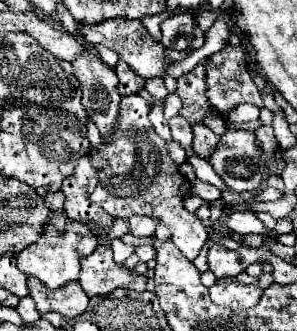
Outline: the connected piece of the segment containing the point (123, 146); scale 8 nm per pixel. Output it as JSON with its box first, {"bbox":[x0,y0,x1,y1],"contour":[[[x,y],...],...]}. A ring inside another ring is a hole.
{"bbox":[90,96,208,260],"contour":[[[124,96],[120,102],[120,132],[114,140],[102,144],[98,150],[90,150],[90,160],[98,172],[98,186],[90,194],[90,200],[102,206],[114,218],[128,218],[132,214],[150,216],[170,226],[170,240],[184,252],[188,260],[194,260],[208,240],[208,232],[196,214],[190,214],[182,200],[190,192],[190,182],[178,172],[172,162],[166,142],[156,134],[148,122],[148,102],[138,96]]]}

